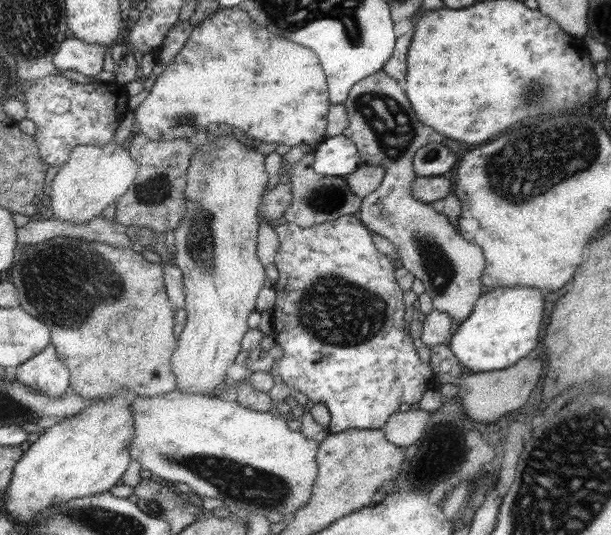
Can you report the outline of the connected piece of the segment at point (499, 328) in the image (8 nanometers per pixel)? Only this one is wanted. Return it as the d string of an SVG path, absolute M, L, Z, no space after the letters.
M494 287L489 288L476 304L473 314L456 326L448 345L454 356L471 373L502 371L528 356L530 350L540 342L540 326L544 320L544 296L538 287Z

